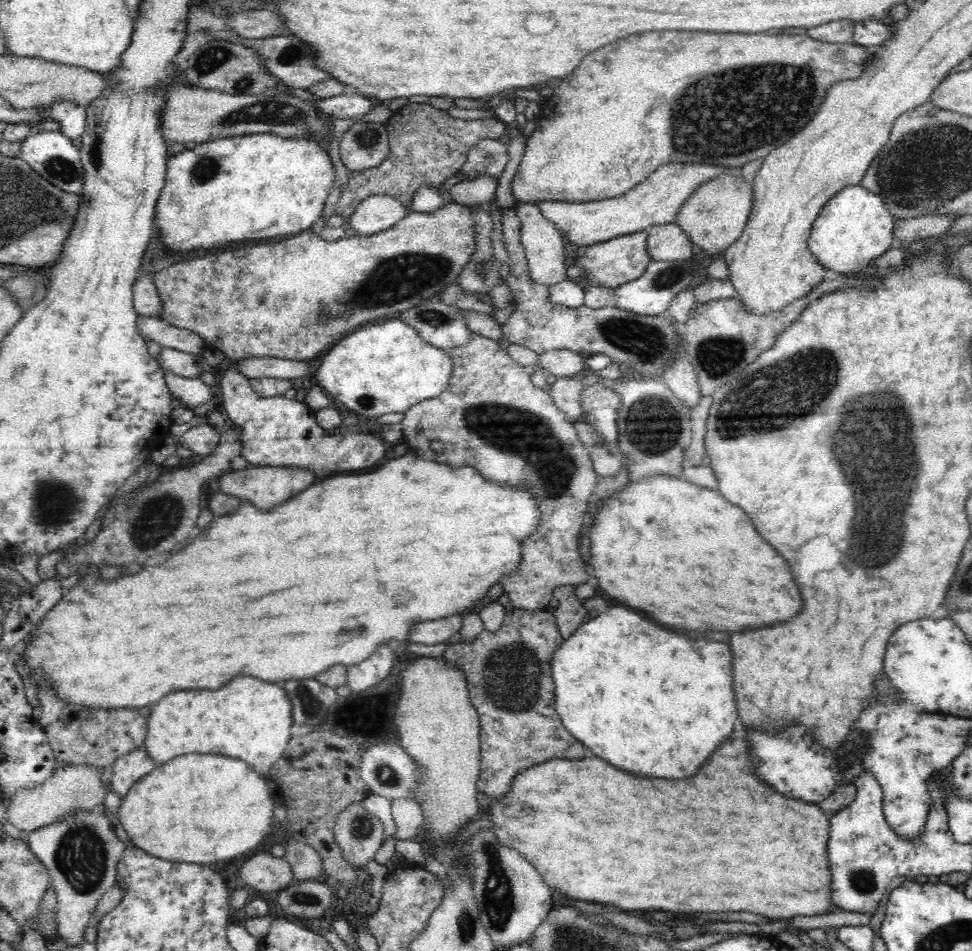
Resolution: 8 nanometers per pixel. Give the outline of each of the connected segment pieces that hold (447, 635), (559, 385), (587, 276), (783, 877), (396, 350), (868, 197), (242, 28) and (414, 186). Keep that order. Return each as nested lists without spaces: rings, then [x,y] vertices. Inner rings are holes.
[[[462,615],[428,620],[412,628],[410,642],[427,645],[450,643],[457,639],[460,628],[462,628]]]
[[[557,377],[557,381],[548,388],[554,404],[567,414],[571,423],[584,421],[581,403],[582,390],[584,387],[579,377]]]
[[[648,230],[638,231],[585,247],[584,254],[580,254],[574,262],[574,265],[584,269],[584,276],[579,277],[578,281],[586,287],[606,287],[612,292],[613,289],[618,289],[642,277],[654,261],[647,251],[648,235]]]
[[[731,739],[720,746],[694,778],[684,780],[662,780],[662,778],[638,778],[616,770],[608,762],[600,758],[584,758],[584,760],[552,760],[542,766],[536,766],[518,774],[514,780],[510,794],[506,794],[500,802],[492,802],[491,819],[495,824],[492,831],[500,839],[500,843],[516,848],[534,868],[546,878],[546,884],[562,890],[568,896],[578,900],[590,900],[600,904],[612,904],[622,911],[628,910],[672,910],[672,912],[752,912],[772,920],[792,920],[796,916],[822,916],[830,912],[832,906],[832,870],[828,864],[828,838],[830,838],[830,822],[822,808],[814,802],[800,802],[788,798],[766,784],[756,774],[755,764],[751,758],[751,746],[747,740]]]
[[[386,320],[384,324],[368,326],[335,343],[318,362],[314,378],[324,392],[328,392],[348,410],[358,412],[355,415],[363,420],[377,418],[390,412],[406,412],[410,406],[418,402],[437,398],[446,391],[452,373],[453,362],[448,350],[439,349],[424,341],[412,326],[408,326],[402,320]]]
[[[861,184],[845,186],[826,202],[821,213],[815,218],[809,236],[809,249],[830,275],[870,275],[875,272],[874,259],[882,257],[882,254],[892,247],[895,219],[888,212],[882,197],[871,193]]]
[[[274,10],[238,11],[228,18],[228,25],[232,27],[232,35],[240,35],[249,39],[282,36],[286,32],[284,20]]]
[[[398,103],[394,114],[385,124],[390,143],[388,156],[380,166],[368,168],[368,170],[360,172],[360,174],[354,174],[354,176],[349,175],[347,187],[342,191],[342,196],[340,196],[338,204],[336,204],[336,213],[349,218],[362,200],[375,194],[396,197],[398,201],[408,206],[419,186],[423,184],[440,185],[462,168],[466,164],[468,151],[478,142],[484,139],[500,139],[500,136],[504,134],[504,123],[498,117],[473,120],[454,118],[448,111],[434,108],[426,103]]]

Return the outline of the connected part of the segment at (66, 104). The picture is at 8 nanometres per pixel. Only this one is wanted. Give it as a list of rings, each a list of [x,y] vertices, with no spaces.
[[[58,100],[52,108],[51,120],[60,124],[59,130],[75,143],[80,143],[86,128],[86,111],[69,100]]]

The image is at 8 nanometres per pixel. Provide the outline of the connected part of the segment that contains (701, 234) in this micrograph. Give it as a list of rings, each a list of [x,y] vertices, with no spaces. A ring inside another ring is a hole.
[[[741,173],[720,174],[704,182],[696,192],[684,202],[674,222],[684,230],[684,235],[690,237],[708,255],[723,253],[733,242],[742,236],[753,203],[753,185],[746,183]]]

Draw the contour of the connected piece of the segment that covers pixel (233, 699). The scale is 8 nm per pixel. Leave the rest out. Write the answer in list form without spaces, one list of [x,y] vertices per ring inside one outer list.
[[[238,676],[220,690],[172,692],[151,708],[143,745],[160,767],[184,754],[224,754],[240,758],[265,777],[288,747],[293,725],[292,704],[282,688],[250,676]]]

